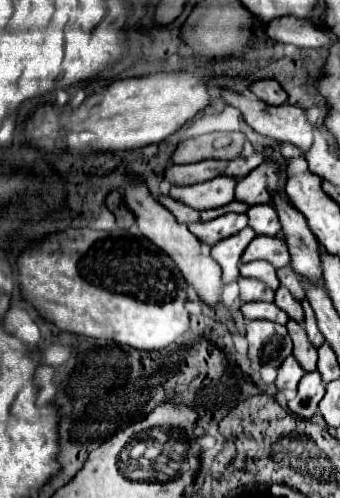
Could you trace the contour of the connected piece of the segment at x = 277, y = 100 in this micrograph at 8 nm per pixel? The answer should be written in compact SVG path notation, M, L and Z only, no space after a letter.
M262 78L262 80L254 80L250 84L250 90L260 98L264 100L266 104L272 104L272 106L280 106L288 100L286 92L282 90L282 86L276 82L276 80L270 80L270 78Z

